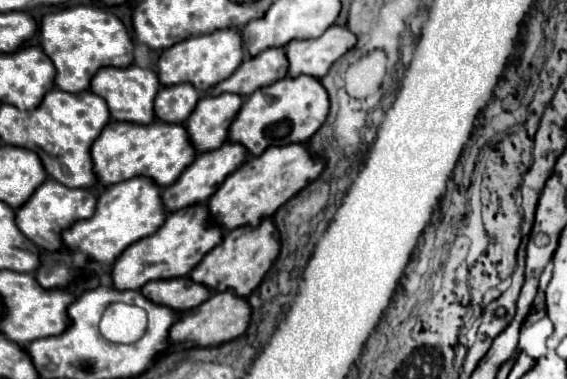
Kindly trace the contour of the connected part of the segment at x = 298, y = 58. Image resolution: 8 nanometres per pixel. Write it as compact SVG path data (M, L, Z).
M333 24L319 38L313 40L291 40L285 46L289 60L289 76L297 78L301 74L321 80L331 64L355 46L357 38L345 28Z

